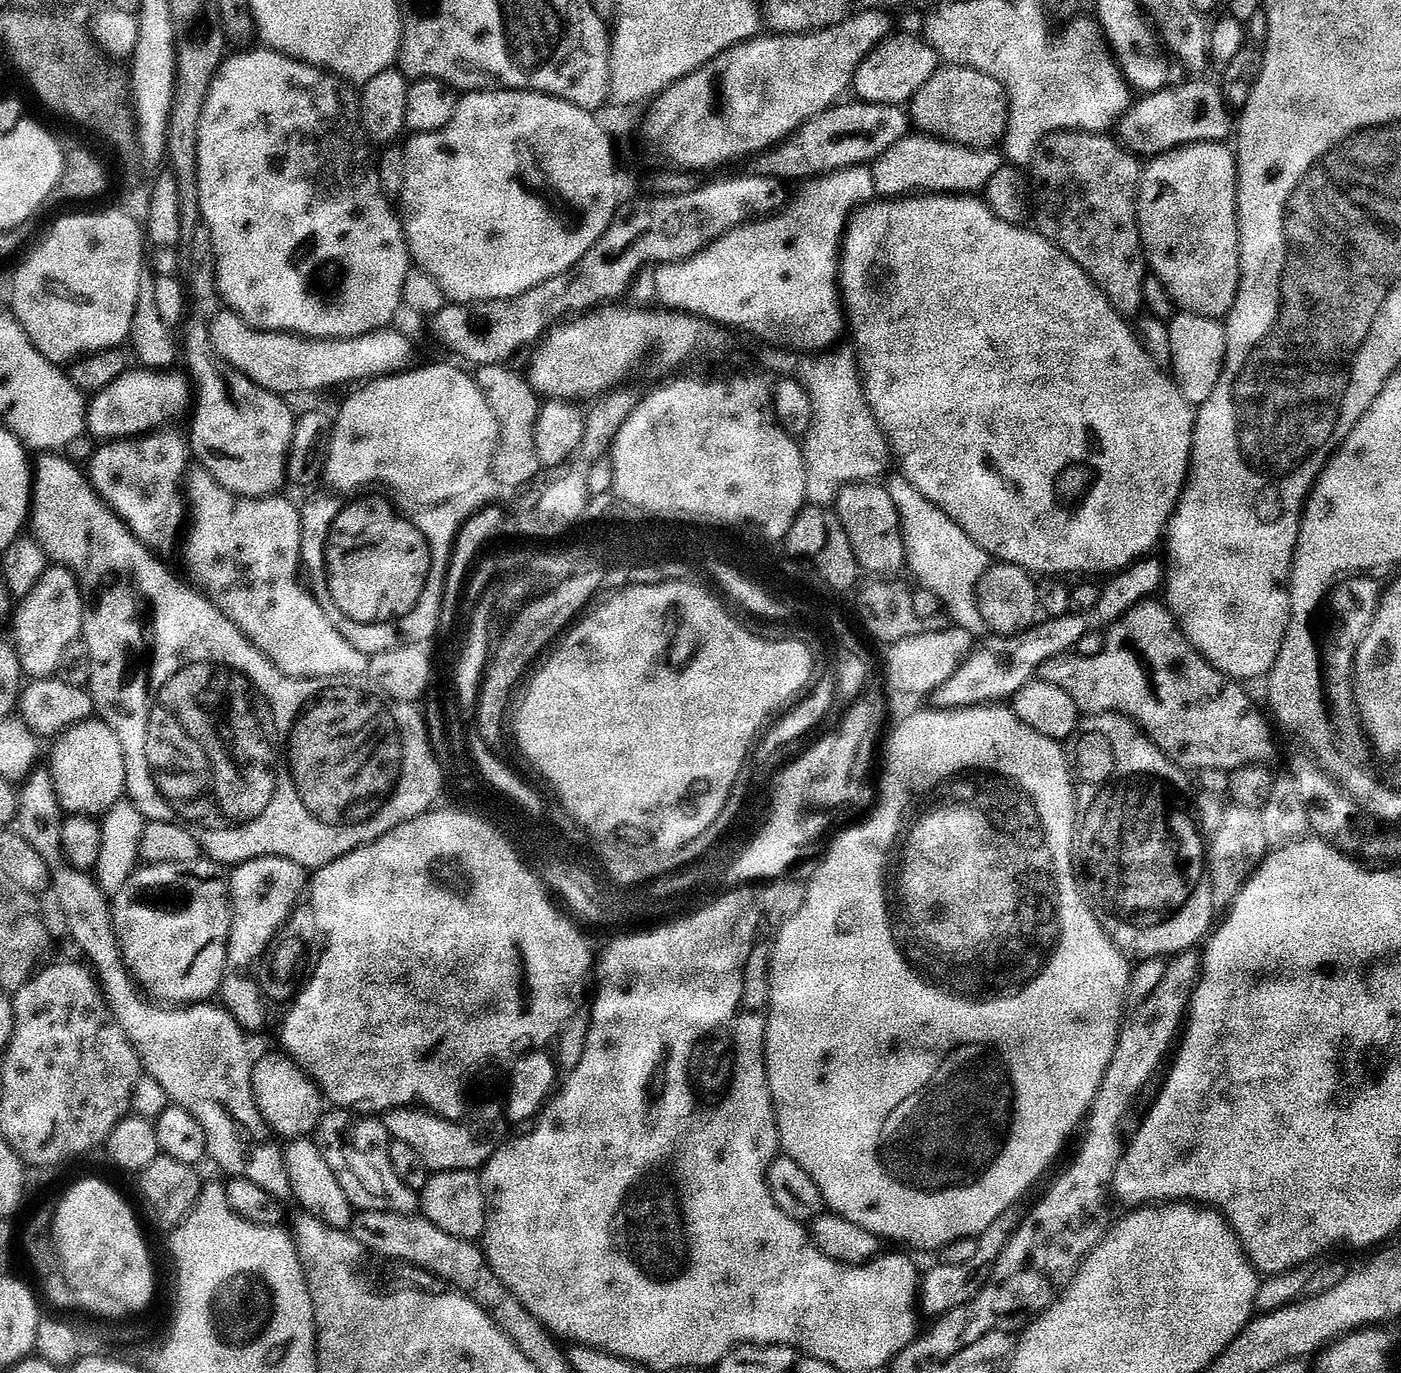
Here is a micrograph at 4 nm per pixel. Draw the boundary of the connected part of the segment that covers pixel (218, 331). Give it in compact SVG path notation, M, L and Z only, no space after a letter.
M224 310L212 322L213 341L228 336L227 363L258 386L283 396L328 390L350 382L370 382L405 371L411 365L412 344L400 332L381 330L340 341L299 338L292 333L266 333L250 328L235 312Z

